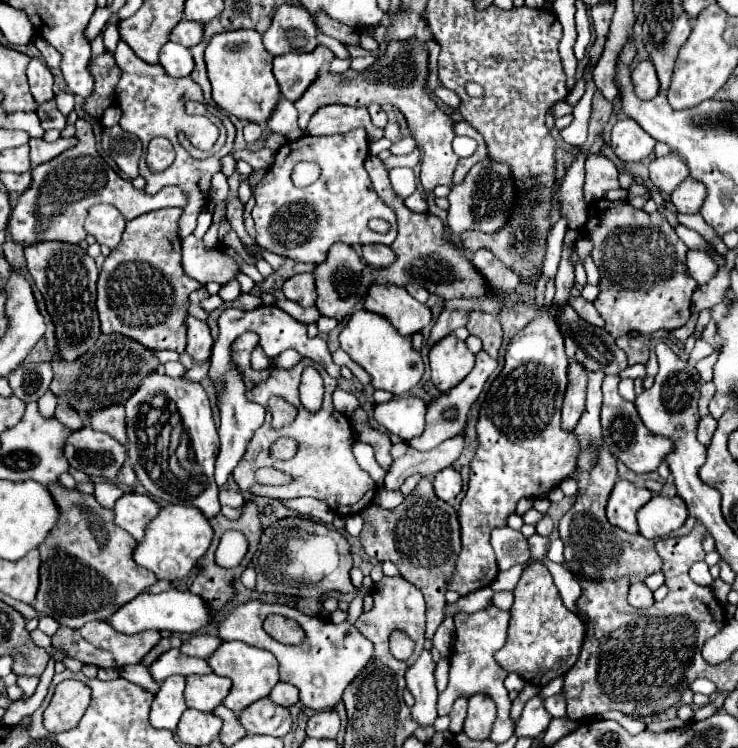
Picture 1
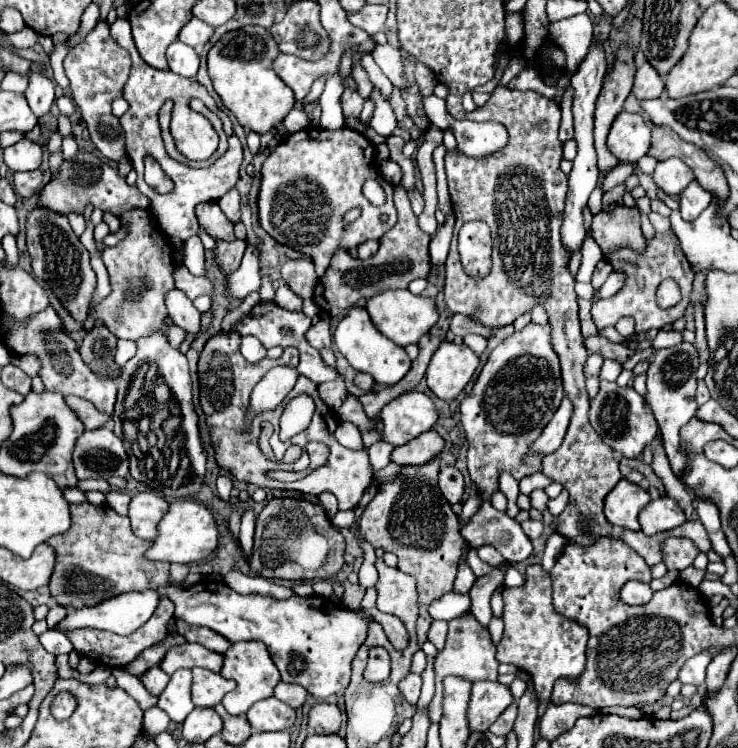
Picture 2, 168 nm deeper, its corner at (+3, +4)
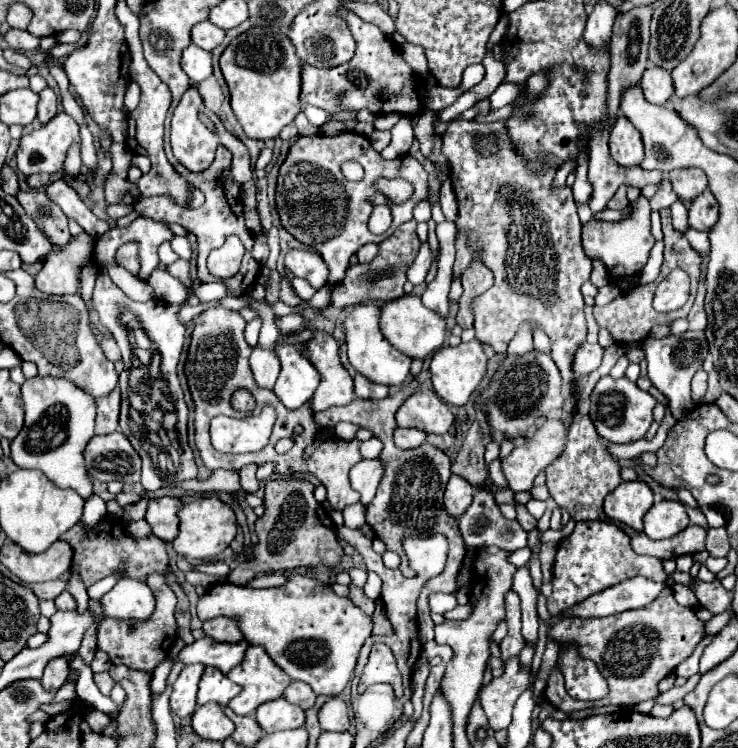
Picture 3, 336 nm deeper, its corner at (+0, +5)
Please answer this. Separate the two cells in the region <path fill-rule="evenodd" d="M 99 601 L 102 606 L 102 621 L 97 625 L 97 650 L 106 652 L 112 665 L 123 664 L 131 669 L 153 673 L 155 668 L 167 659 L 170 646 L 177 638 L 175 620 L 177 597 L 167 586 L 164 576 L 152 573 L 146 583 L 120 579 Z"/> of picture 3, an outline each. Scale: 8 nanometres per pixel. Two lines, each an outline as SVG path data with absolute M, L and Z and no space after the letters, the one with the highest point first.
M152 573L145 583L152 591L154 609L152 617L145 622L116 621L103 619L98 622L96 631L97 650L102 650L110 657L111 664L124 665L135 670L153 673L163 660L167 659L170 646L177 638L177 622L175 620L175 606L177 597L175 592L167 586L164 576Z
M120 579L100 598L101 619L145 622L152 617L154 599L150 588L139 580Z

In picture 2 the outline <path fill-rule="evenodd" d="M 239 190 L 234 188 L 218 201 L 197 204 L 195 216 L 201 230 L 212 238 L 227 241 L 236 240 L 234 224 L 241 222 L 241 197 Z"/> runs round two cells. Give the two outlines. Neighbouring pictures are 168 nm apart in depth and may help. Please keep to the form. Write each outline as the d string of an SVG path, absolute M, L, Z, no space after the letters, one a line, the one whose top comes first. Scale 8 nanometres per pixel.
M231 189L216 202L219 208L223 210L223 213L225 213L227 219L233 224L241 222L241 197L239 194L238 189Z
M216 201L197 204L195 216L201 226L201 230L212 236L212 238L220 238L227 241L236 240L234 224L227 219Z

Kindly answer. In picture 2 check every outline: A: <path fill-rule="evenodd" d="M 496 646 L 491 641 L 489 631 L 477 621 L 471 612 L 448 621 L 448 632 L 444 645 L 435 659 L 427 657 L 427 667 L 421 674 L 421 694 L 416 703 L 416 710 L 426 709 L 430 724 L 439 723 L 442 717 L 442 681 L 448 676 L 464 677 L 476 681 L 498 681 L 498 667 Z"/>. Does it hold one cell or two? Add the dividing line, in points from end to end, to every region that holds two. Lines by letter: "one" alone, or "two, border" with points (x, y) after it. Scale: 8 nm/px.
A: two, border (434, 659), (432, 663), (434, 669), (434, 695), (426, 708)

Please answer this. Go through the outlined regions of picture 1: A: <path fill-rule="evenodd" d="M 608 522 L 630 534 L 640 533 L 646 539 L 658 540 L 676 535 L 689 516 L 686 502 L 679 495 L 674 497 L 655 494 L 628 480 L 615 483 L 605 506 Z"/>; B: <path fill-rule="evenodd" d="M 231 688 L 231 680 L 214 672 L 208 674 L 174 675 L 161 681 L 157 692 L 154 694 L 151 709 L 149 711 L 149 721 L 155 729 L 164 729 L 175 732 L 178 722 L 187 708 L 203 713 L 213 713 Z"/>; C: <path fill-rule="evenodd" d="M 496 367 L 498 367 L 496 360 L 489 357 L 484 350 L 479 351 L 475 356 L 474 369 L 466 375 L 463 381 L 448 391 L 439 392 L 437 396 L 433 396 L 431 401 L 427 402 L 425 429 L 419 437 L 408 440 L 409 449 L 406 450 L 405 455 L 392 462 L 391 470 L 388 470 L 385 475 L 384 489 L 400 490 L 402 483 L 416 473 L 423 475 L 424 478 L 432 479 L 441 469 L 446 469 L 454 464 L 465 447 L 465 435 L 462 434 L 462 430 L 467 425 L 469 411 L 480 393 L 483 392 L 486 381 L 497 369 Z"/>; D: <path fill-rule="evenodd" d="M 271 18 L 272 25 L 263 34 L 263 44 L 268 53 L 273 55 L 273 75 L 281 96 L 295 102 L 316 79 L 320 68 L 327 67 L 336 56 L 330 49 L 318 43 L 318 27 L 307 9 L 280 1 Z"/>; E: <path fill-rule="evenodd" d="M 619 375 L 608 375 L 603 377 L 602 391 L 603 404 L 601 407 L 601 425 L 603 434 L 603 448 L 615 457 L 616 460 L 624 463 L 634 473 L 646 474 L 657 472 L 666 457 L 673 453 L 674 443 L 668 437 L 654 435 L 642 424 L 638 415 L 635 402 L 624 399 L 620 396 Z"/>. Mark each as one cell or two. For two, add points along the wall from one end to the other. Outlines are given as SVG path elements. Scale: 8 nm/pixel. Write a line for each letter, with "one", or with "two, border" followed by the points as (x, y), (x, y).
A: two, border (654, 493), (636, 512), (639, 531)
B: two, border (185, 676), (182, 694), (187, 707)
C: two, border (461, 434), (456, 434), (426, 451), (417, 451), (412, 447), (409, 448)
D: two, border (319, 44), (308, 51), (289, 51), (273, 56)
E: one

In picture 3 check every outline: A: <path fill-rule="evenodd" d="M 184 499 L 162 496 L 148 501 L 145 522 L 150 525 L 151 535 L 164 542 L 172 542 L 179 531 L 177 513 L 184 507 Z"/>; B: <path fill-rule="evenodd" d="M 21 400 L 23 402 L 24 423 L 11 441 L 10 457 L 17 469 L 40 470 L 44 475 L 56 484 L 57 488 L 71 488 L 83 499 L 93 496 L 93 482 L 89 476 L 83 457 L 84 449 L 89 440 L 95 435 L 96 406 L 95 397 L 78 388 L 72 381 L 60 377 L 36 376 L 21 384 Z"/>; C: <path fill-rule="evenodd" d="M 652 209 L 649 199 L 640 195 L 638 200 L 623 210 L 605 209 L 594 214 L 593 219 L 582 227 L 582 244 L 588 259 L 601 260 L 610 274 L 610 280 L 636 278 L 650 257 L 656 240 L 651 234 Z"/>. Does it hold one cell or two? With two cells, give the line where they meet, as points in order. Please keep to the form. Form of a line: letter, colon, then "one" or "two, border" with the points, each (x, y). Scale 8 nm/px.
A: one
B: one
C: two, border (630, 207), (628, 213), (617, 220), (593, 219)

